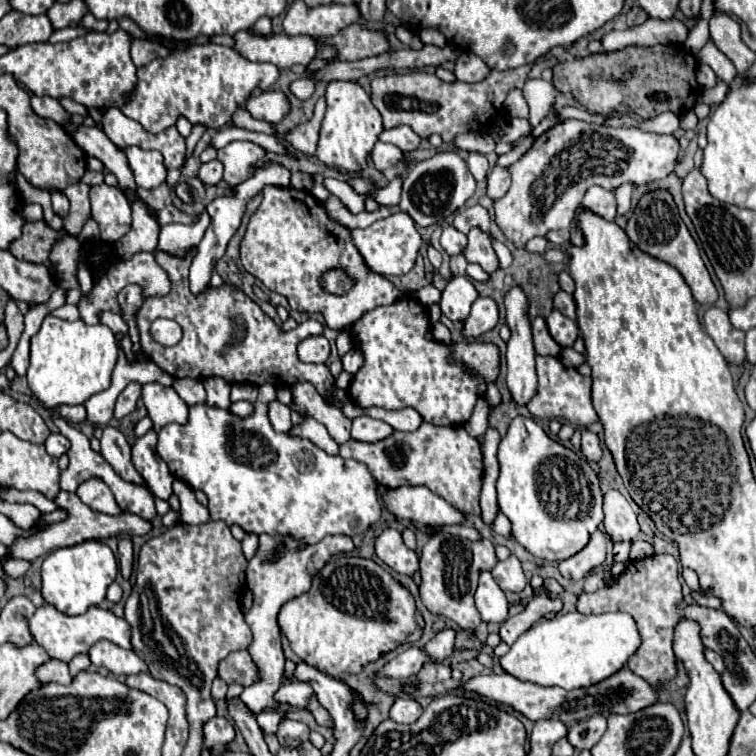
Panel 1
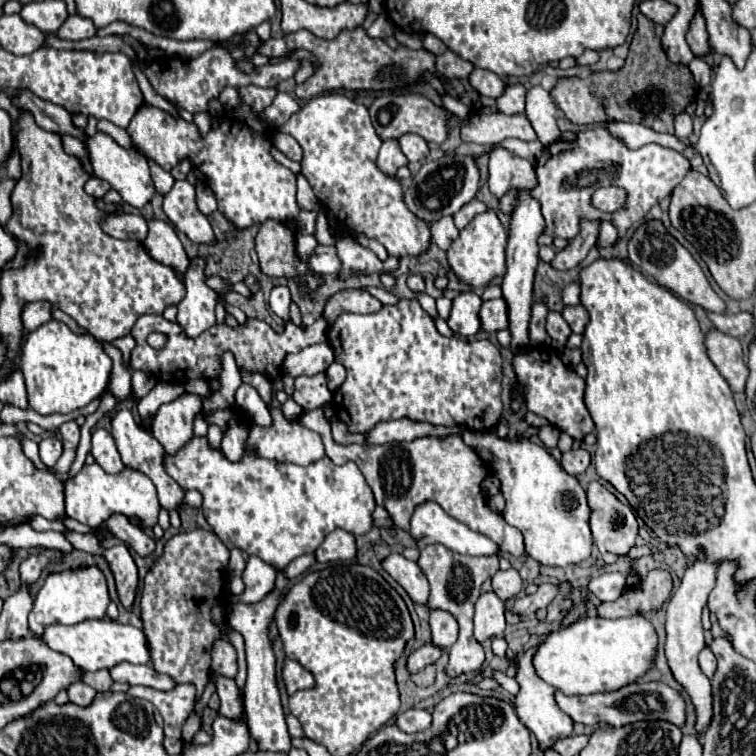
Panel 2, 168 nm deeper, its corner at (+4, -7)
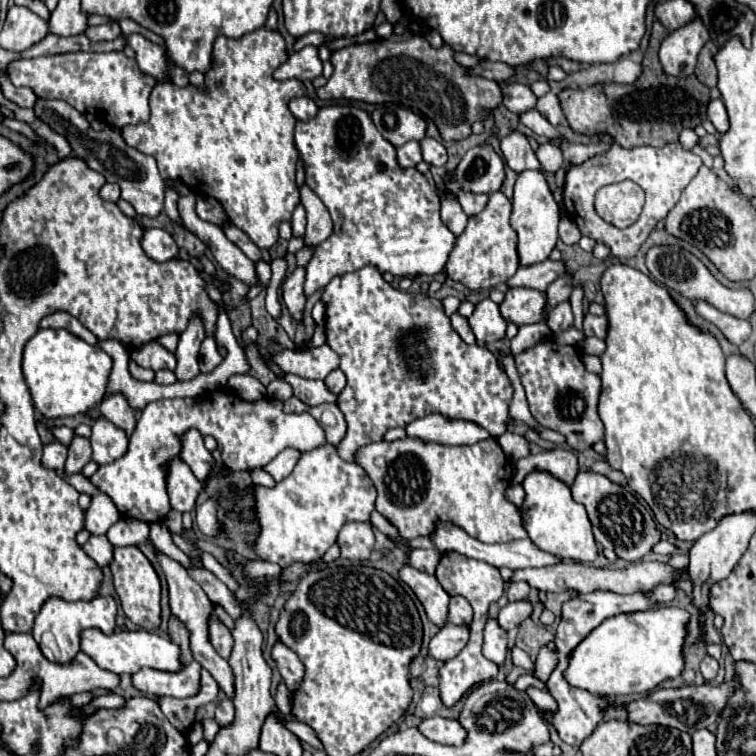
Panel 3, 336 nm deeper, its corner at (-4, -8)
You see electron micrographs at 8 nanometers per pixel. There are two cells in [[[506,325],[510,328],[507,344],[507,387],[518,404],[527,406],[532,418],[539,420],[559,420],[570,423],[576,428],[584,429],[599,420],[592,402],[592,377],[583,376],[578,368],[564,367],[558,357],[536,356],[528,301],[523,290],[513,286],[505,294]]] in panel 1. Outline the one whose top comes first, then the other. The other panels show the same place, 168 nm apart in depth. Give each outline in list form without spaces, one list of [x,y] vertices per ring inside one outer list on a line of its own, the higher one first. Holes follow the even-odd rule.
[[[513,286],[509,293],[505,294],[506,325],[510,328],[510,338],[507,344],[507,387],[518,404],[526,405],[537,392],[538,379],[536,374],[536,354],[533,345],[530,316],[528,314],[528,301],[523,290]]]
[[[536,356],[537,392],[526,404],[532,418],[559,420],[584,429],[599,420],[592,402],[592,377],[583,376],[578,368],[564,367],[558,357]]]

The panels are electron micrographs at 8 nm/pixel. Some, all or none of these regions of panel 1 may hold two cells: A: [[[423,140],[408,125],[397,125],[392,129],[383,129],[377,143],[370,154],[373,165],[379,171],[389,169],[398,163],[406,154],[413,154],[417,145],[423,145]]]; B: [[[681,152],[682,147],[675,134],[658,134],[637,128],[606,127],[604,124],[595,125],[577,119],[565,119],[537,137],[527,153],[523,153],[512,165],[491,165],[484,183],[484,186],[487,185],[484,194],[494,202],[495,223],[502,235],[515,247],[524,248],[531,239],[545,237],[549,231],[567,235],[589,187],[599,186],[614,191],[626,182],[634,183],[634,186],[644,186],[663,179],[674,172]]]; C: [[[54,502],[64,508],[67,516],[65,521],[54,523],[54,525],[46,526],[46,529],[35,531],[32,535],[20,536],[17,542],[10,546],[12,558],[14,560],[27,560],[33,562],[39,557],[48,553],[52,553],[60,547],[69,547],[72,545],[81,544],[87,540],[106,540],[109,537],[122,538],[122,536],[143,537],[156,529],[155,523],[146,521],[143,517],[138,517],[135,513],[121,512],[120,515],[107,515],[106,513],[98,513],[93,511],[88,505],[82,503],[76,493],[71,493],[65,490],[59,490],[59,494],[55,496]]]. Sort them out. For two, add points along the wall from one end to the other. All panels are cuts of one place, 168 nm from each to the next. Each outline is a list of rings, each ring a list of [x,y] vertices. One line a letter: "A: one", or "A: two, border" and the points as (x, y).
A: two, border (377, 140), (394, 144), (405, 152)
B: two, border (506, 167), (510, 176), (508, 189), (504, 195), (494, 202)
C: one

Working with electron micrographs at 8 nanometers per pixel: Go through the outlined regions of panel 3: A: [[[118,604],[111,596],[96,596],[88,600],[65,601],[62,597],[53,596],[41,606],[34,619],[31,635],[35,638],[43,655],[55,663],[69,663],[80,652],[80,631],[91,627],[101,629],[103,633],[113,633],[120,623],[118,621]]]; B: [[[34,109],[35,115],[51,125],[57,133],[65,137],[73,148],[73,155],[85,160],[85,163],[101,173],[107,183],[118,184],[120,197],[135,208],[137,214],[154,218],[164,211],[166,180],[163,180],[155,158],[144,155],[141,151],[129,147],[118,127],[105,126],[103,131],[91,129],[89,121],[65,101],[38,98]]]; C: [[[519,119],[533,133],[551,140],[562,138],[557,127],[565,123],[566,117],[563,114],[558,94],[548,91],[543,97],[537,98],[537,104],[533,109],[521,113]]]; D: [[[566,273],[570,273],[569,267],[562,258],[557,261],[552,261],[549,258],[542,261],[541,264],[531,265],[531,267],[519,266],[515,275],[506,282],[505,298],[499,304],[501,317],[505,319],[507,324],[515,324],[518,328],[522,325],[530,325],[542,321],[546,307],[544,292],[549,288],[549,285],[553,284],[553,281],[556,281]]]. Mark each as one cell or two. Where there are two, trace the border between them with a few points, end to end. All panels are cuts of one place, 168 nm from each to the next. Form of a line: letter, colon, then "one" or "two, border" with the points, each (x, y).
A: one
B: one
C: two, border (534, 108), (545, 117), (556, 128)
D: two, border (507, 288), (525, 286), (543, 292)

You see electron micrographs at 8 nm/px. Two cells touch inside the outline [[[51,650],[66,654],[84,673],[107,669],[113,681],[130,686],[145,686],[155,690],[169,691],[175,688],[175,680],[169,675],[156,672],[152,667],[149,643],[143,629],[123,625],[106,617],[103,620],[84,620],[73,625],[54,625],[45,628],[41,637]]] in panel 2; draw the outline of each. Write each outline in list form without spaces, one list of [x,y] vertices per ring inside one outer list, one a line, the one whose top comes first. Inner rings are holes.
[[[108,617],[103,620],[84,620],[73,625],[48,626],[41,639],[51,650],[69,656],[84,673],[101,669],[109,671],[120,663],[152,665],[149,643],[146,643],[143,629],[120,624]]]
[[[120,663],[109,670],[113,681],[130,686],[145,686],[155,690],[169,691],[175,688],[175,680],[169,675],[156,672],[152,665]]]

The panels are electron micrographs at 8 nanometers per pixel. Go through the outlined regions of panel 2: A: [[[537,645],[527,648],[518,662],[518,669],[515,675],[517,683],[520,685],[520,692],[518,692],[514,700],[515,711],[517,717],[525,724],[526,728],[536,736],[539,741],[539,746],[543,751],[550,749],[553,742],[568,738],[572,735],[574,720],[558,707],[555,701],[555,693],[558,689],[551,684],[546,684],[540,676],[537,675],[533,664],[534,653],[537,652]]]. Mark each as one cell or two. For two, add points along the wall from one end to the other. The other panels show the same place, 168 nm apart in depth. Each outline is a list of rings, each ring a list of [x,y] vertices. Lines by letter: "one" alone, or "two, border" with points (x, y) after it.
A: one

